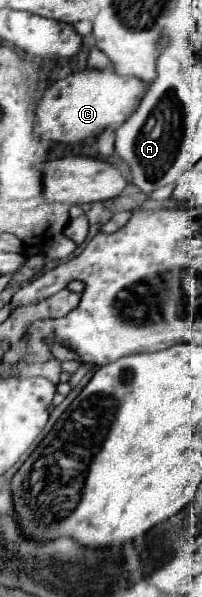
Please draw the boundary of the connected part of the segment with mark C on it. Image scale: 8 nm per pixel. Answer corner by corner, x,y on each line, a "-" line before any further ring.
113,67
103,71
77,71
53,83
37,105
35,131
43,139
75,145
97,137
107,127
119,127
135,111
141,97
141,81
133,77
117,77

